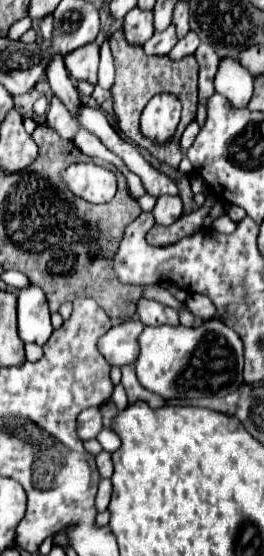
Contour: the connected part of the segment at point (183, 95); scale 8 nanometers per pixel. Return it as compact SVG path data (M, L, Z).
M122 30L114 32L110 38L110 50L114 56L114 66L116 66L116 82L112 86L112 98L114 98L114 114L118 118L118 126L120 130L134 142L138 142L138 146L144 148L144 136L138 130L138 120L140 120L140 112L142 108L148 104L148 100L154 94L160 92L170 92L180 96L182 102L182 120L180 120L180 136L184 132L184 128L196 118L196 102L198 102L198 64L194 60L194 56L186 56L182 60L168 60L168 56L146 56L142 52L142 46L130 46L124 36Z

